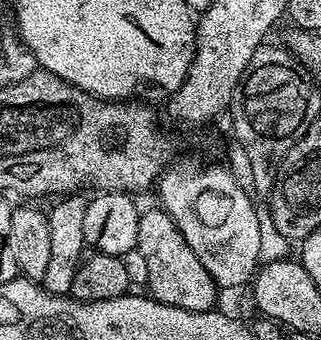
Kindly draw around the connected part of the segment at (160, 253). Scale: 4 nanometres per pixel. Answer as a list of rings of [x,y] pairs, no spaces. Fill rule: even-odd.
[[[164,208],[145,209],[139,223],[137,252],[147,262],[147,289],[154,300],[167,306],[210,312],[216,305],[219,287],[208,271],[208,266],[190,249],[180,231],[178,222]]]

